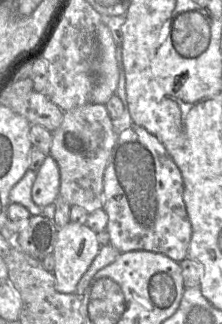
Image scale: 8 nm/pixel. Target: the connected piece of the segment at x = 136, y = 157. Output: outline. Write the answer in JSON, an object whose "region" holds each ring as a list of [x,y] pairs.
{"region":[[[137,124],[118,134],[104,171],[102,209],[108,216],[106,230],[110,235],[110,244],[119,252],[146,250],[165,254],[177,262],[188,257],[192,225],[184,201],[182,172],[162,142]]]}

